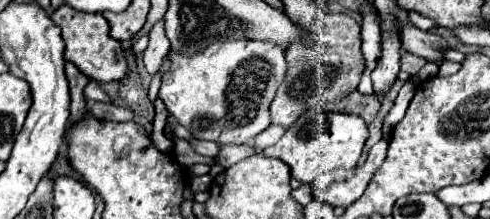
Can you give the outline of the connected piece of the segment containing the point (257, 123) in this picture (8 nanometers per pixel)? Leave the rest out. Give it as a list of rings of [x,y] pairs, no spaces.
[[[237,39],[237,41],[225,41],[225,43],[213,43],[205,51],[187,57],[169,51],[171,67],[163,75],[163,85],[159,89],[159,97],[165,101],[167,111],[189,129],[189,133],[195,139],[215,141],[219,145],[243,145],[249,139],[263,133],[271,121],[269,121],[269,103],[275,97],[275,91],[279,87],[279,81],[285,77],[285,51],[273,43],[267,41],[249,41],[249,39]]]

